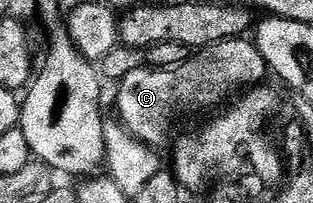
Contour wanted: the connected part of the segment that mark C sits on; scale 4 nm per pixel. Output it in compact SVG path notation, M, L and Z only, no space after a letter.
M245 36L198 49L181 66L144 69L126 72L125 79L117 90L116 117L140 142L154 148L161 148L165 141L170 141L173 121L180 114L185 114L188 110L205 110L208 106L220 107L220 102L228 94L236 95L252 87L253 78L265 80L271 74L257 45Z

